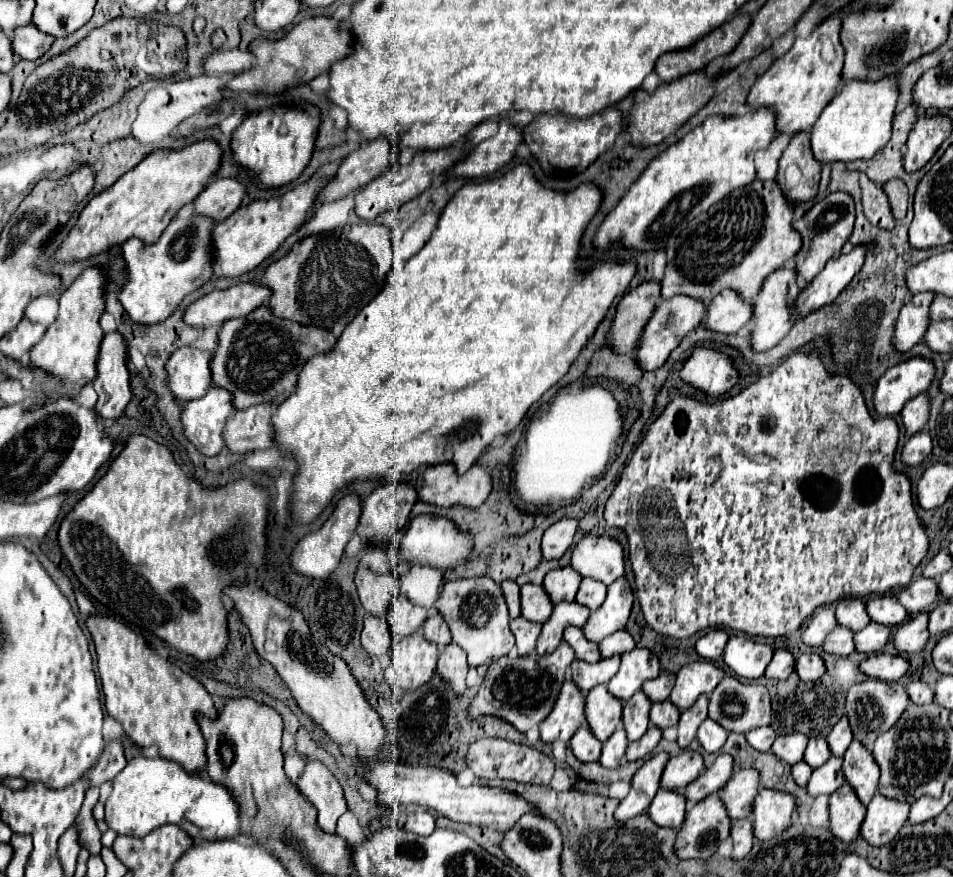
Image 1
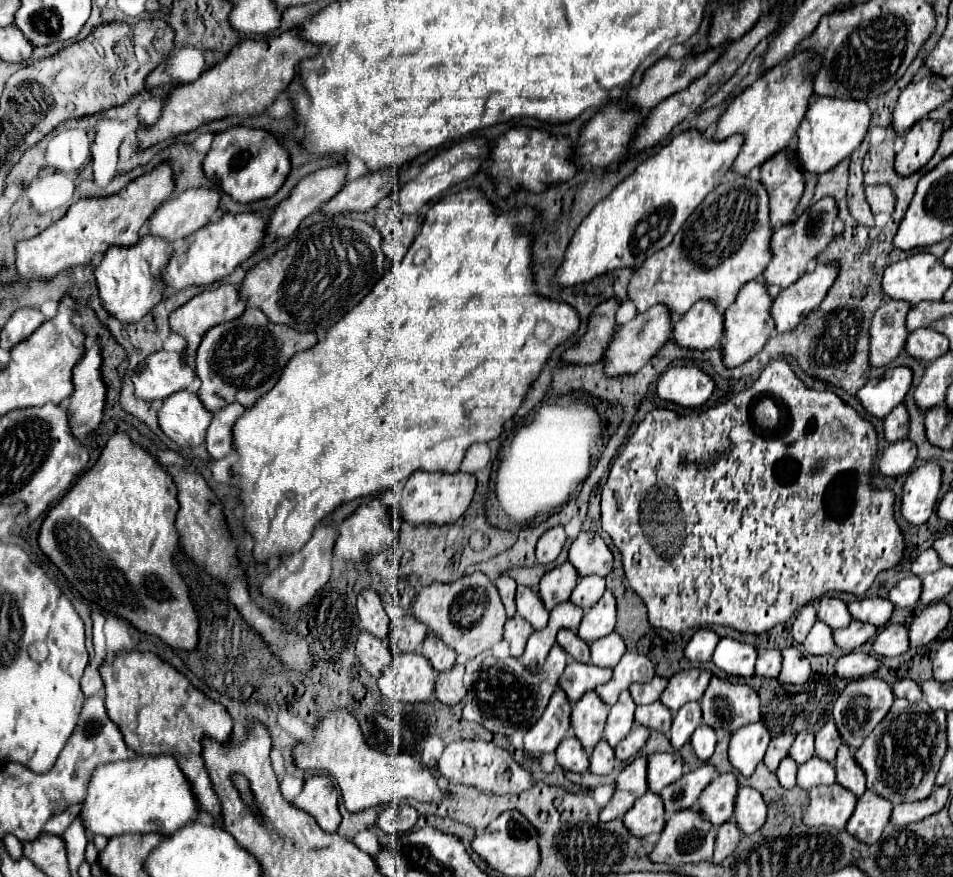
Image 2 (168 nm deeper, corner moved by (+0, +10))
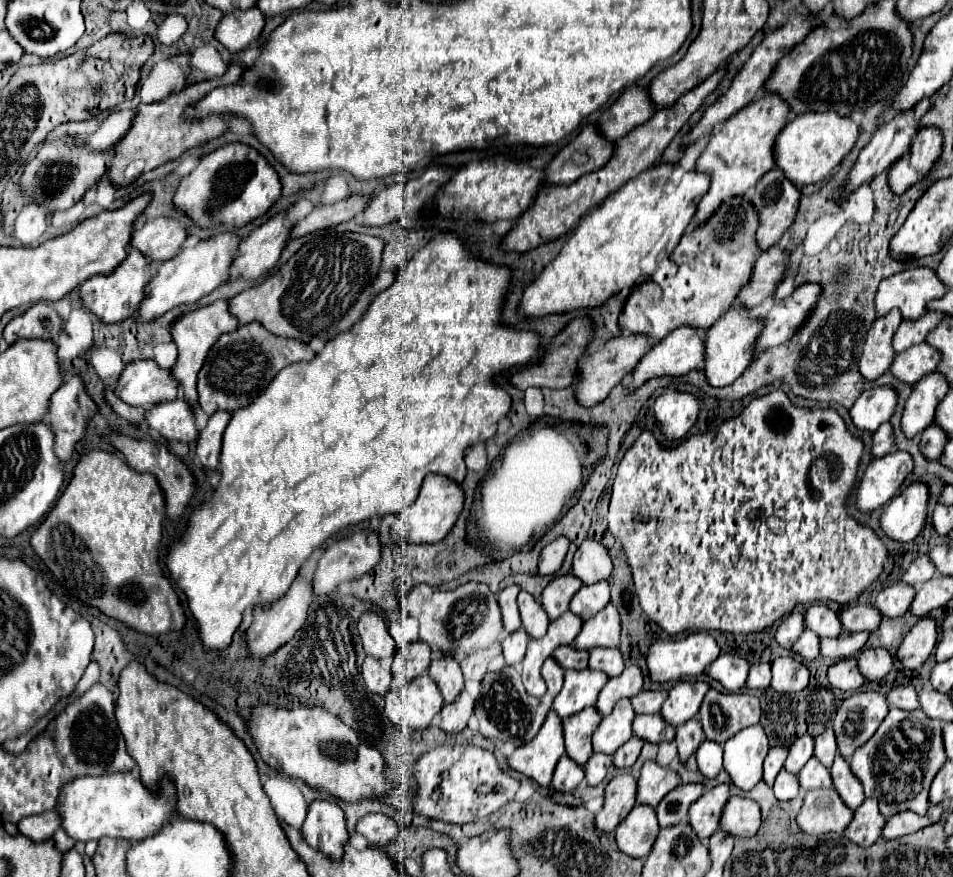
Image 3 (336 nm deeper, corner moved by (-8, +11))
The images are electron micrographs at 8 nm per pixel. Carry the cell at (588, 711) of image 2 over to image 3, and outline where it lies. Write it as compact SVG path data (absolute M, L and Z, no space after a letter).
M588 707L568 719L562 719L564 729L564 747L566 755L572 757L578 765L584 765L588 757L592 755L592 733L600 725L602 717L596 711L596 707Z

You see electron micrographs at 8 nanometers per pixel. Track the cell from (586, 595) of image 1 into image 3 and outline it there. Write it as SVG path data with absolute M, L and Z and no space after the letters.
M606 581L584 585L570 601L570 611L578 615L582 621L588 621L598 611L602 611L610 601L610 587Z

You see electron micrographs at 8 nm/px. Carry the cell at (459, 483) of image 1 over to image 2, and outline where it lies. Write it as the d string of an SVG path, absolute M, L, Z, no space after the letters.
M416 470L408 482L404 484L402 498L398 504L400 518L422 524L422 522L434 522L434 524L448 524L458 520L470 506L474 494L476 494L478 480L474 474L468 472L456 472L456 474L440 474L440 472L424 472Z

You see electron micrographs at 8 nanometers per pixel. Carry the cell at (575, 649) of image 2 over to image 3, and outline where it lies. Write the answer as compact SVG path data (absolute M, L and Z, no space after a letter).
M564 645L552 653L552 659L562 669L586 669L588 667L588 651L576 651L570 645Z

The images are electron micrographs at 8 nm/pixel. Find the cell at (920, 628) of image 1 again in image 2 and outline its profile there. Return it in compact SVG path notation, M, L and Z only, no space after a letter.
M888 624L876 634L874 652L878 656L898 656L910 650L908 626L906 624Z

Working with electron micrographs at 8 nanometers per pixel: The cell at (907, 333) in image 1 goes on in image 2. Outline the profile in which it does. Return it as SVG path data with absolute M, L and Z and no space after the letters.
M888 300L884 302L872 320L870 328L870 362L872 366L890 364L900 350L904 350L904 342L908 338L908 328L904 326L904 318L912 306L908 302Z

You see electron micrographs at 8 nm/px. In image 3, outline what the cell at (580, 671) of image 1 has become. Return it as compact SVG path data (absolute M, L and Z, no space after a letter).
M568 669L564 675L564 687L556 697L552 709L558 713L560 719L564 719L580 713L586 707L592 707L606 681L608 677L604 673L596 673L592 669Z

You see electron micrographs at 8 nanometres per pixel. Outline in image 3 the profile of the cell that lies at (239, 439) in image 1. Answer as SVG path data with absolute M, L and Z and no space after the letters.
M218 411L210 417L208 425L200 431L196 441L196 457L204 465L204 469L218 469L218 457L222 447L222 433L230 421L230 413Z

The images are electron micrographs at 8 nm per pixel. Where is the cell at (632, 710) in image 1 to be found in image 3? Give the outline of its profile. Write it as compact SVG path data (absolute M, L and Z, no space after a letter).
M620 699L614 705L614 711L608 717L604 717L598 729L594 731L592 749L596 753L612 755L632 737L632 719L634 719L634 709L630 705L630 699Z

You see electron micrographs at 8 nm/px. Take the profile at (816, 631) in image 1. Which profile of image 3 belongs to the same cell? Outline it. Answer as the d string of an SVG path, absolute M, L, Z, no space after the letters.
M790 613L776 629L774 639L780 647L792 647L792 643L800 637L802 631L804 631L804 617L800 613Z

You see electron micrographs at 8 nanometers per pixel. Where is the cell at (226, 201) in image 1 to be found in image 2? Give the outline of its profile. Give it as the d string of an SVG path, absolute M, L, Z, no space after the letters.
M188 188L172 200L166 200L150 218L150 232L170 242L186 238L206 226L220 208L222 192L218 188Z

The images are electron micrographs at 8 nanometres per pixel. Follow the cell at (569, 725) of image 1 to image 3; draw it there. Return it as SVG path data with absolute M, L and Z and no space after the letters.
M550 711L540 733L508 757L508 767L530 777L540 787L550 787L554 767L564 755L564 735L560 717Z

